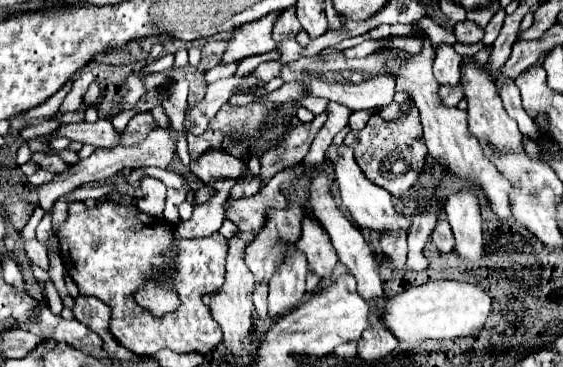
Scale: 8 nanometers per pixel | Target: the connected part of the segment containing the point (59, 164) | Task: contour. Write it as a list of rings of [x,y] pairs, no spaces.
[[[32,153],[31,160],[38,163],[42,169],[60,174],[72,167],[71,164],[64,162],[57,154]]]

